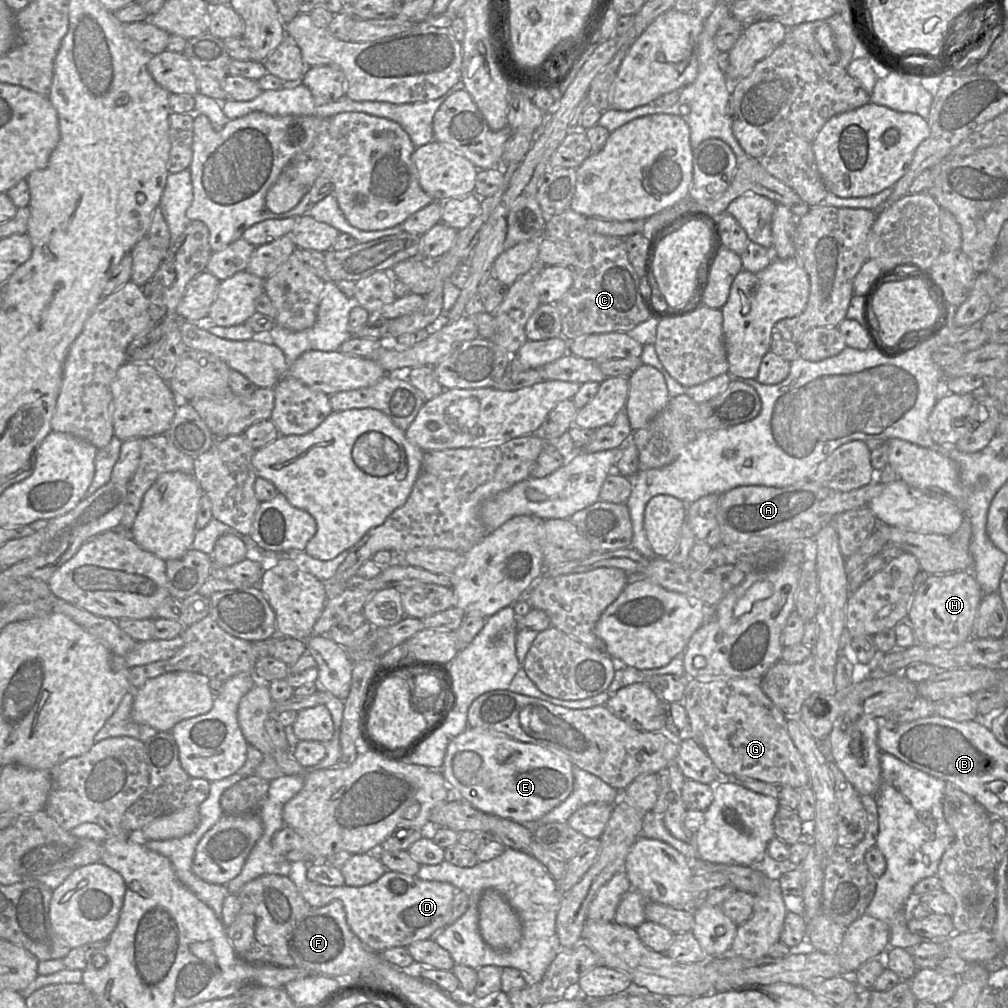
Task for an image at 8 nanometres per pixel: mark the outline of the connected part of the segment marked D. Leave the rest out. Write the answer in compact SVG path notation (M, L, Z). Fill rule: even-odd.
M387 870L378 880L365 886L331 887L308 880L299 892L311 907L323 907L333 900L341 901L351 931L367 948L382 953L389 948L407 948L413 942L433 938L448 926L455 890L446 882L421 880Z

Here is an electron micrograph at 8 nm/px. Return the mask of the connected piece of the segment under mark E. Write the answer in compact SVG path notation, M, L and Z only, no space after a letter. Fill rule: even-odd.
M467 727L448 745L440 771L452 795L487 814L534 823L563 802L574 786L572 762L565 755L492 730Z

